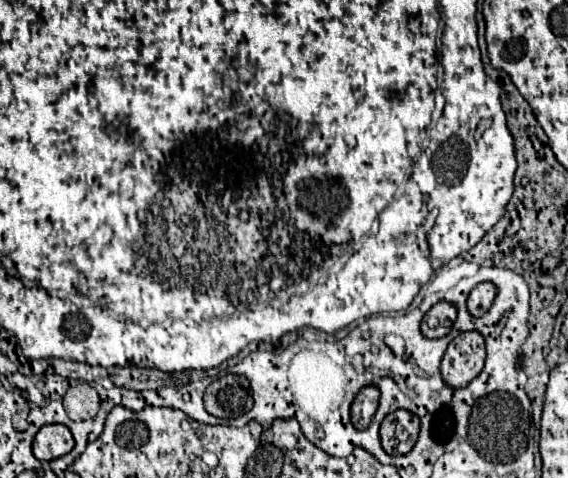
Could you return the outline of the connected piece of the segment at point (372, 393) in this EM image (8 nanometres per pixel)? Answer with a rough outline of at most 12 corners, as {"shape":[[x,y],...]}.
{"shape":[[363,386],[351,404],[357,430],[371,424],[379,406],[379,388]]}

